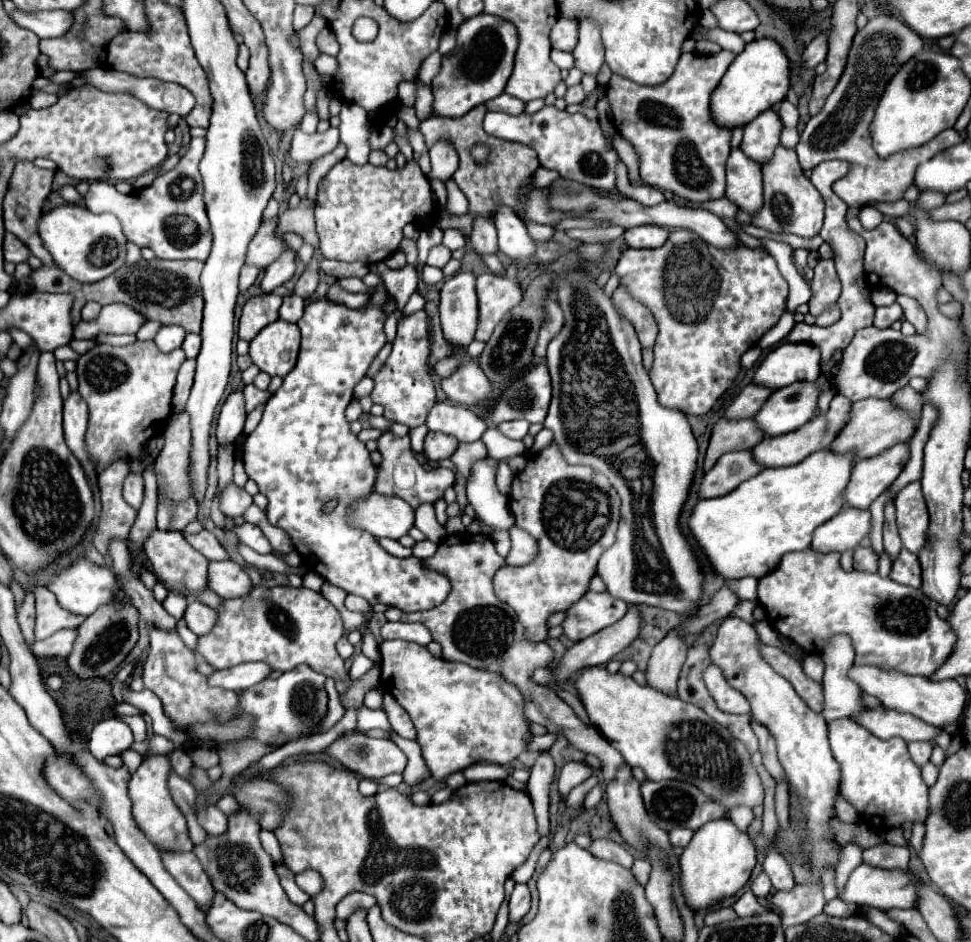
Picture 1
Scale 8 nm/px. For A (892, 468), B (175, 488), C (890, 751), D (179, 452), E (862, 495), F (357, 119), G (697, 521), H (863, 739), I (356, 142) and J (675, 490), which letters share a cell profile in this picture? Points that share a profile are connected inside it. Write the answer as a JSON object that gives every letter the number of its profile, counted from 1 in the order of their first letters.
{"A":1,"B":2,"C":3,"D":2,"E":1,"F":4,"G":5,"H":3,"I":4,"J":6}

